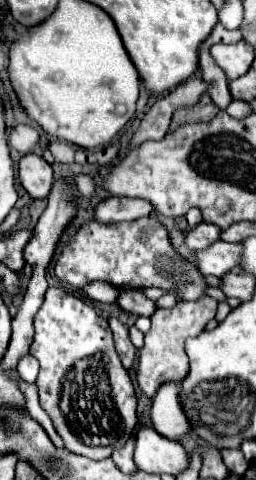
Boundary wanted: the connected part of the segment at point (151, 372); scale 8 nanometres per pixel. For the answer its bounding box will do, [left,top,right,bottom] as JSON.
[136,297,218,399]

